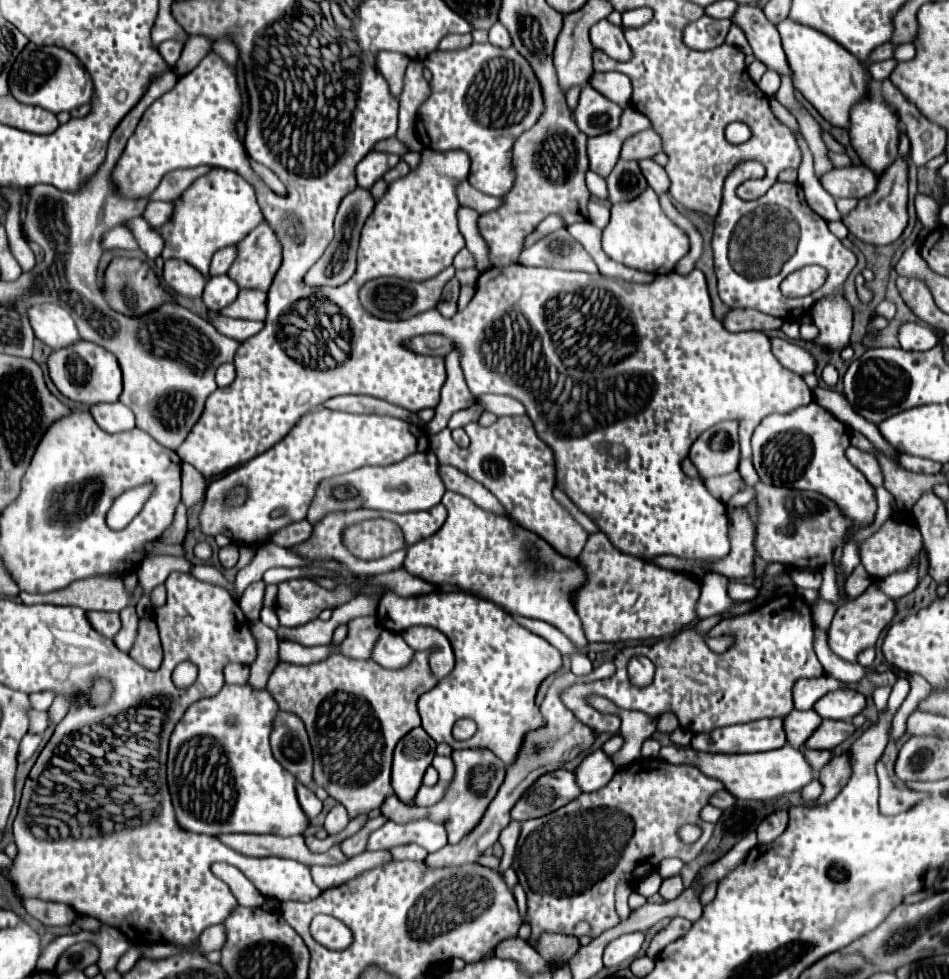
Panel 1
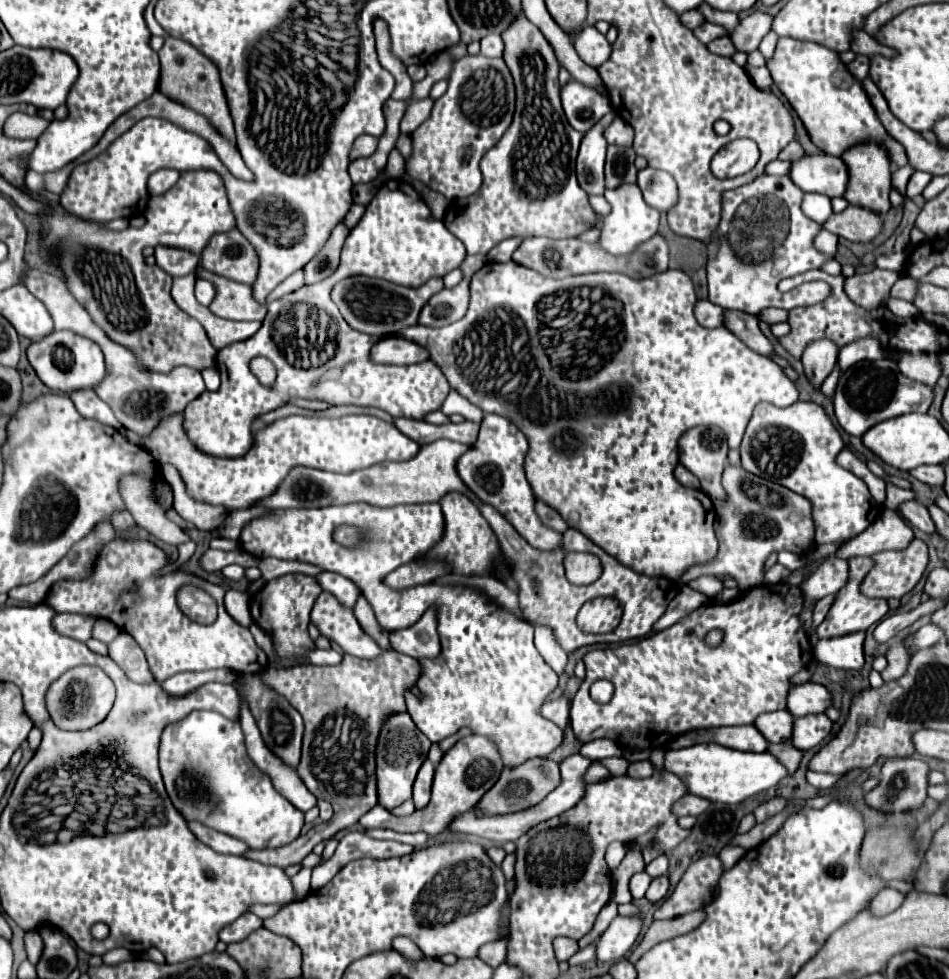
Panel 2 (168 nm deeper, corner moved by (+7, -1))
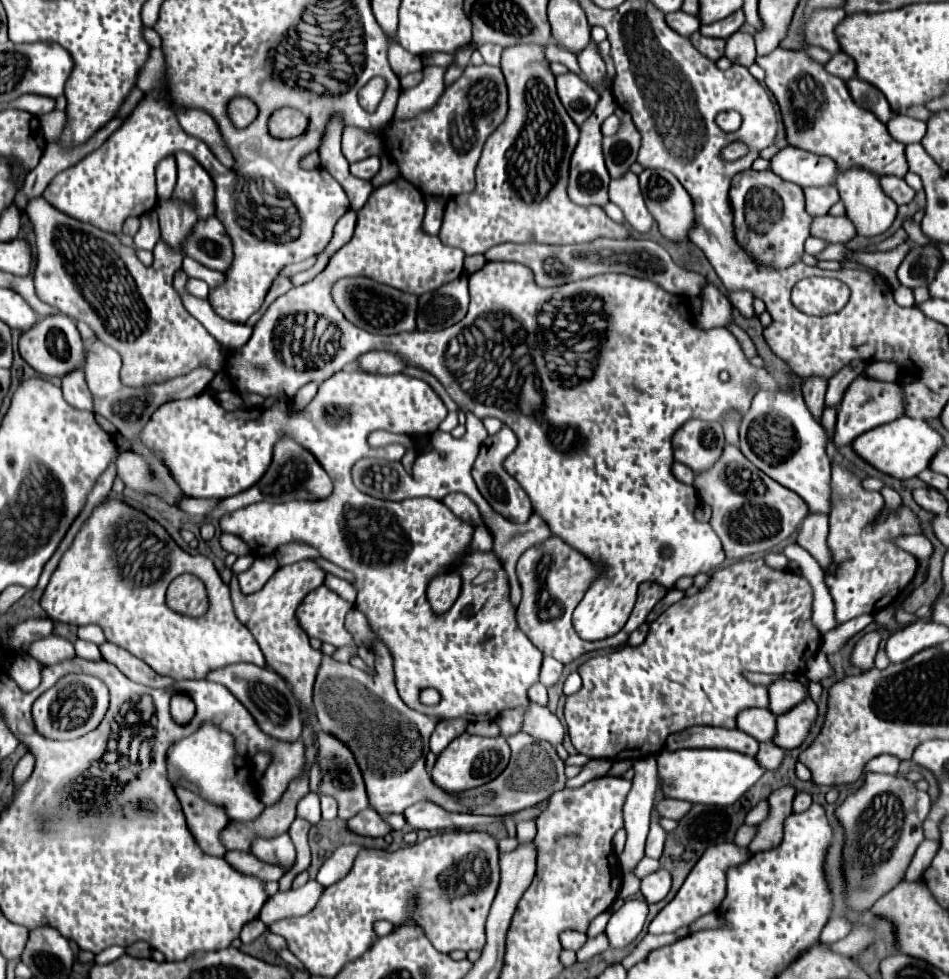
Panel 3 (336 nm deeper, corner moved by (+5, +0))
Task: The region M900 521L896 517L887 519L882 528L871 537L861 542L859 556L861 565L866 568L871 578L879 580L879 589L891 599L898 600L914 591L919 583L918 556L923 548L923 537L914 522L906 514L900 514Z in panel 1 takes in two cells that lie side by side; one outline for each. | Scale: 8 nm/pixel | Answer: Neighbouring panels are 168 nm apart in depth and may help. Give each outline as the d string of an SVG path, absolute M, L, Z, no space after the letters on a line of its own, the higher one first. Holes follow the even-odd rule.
M900 515L904 517L900 517L898 523L896 523L896 517L887 519L880 530L860 544L861 565L866 568L872 579L881 580L896 572L907 571L918 559L923 548L923 537L920 530L908 515Z
M915 560L907 571L896 572L889 577L879 580L879 589L891 599L898 600L914 591L919 583L919 560Z

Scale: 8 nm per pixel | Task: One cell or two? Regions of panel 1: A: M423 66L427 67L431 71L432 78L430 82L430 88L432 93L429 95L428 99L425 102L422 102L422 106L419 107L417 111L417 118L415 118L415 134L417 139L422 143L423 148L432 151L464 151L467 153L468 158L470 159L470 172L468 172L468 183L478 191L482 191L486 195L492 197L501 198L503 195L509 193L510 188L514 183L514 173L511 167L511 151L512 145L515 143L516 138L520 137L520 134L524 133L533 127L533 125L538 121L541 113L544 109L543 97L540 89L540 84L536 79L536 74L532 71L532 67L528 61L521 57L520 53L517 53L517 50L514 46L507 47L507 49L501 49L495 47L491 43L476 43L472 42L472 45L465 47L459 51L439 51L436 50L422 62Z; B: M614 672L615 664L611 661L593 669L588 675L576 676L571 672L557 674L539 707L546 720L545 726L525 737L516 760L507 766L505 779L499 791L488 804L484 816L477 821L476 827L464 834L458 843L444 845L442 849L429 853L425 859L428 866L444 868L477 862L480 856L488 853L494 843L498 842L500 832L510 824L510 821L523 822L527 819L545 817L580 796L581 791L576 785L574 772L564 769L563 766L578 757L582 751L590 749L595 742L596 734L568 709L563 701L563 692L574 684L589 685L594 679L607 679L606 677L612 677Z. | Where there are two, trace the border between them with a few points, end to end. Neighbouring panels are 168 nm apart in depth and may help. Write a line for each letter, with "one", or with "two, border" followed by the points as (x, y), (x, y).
A: one
B: two, border (562, 768), (555, 768), (542, 774), (519, 797), (509, 811), (509, 815), (513, 819)

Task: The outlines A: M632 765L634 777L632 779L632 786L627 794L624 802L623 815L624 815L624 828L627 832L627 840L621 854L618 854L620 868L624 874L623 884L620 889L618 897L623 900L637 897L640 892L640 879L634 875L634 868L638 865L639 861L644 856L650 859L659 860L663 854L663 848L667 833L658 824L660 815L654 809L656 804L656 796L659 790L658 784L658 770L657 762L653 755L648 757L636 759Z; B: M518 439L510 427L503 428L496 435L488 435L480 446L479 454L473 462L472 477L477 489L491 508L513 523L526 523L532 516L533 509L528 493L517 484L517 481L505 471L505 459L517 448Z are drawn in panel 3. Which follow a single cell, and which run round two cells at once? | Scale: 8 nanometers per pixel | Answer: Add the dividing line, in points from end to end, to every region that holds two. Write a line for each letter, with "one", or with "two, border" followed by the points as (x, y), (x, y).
A: two, border (653, 808), (650, 812), (649, 830), (643, 850), (644, 855)
B: one

